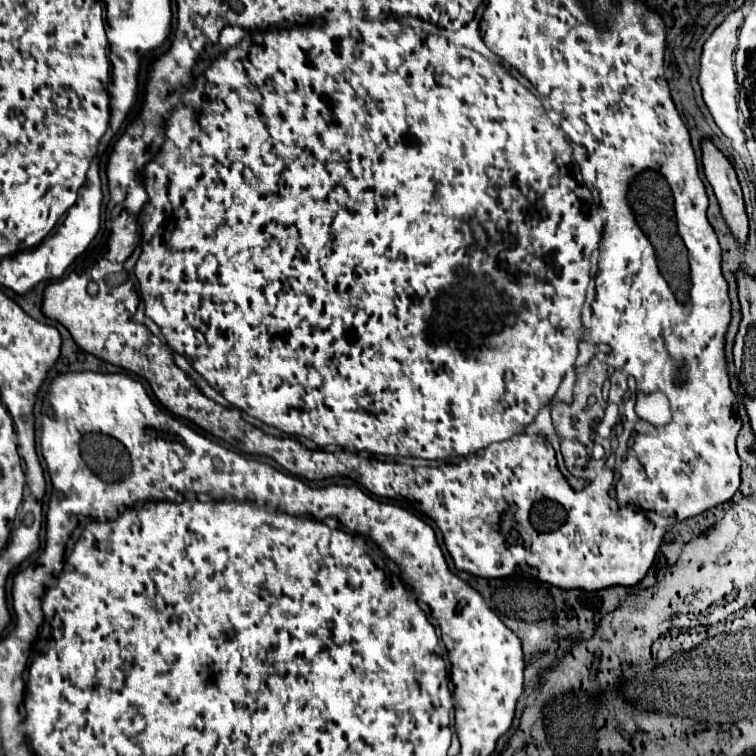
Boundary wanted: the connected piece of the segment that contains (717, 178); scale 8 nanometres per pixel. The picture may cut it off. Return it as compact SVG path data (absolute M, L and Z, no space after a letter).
M703 140L701 148L703 148L703 170L719 200L721 216L723 216L731 236L739 244L745 244L749 226L747 226L747 212L745 212L737 174L735 174L733 166L729 164L729 160L713 146L711 140Z

